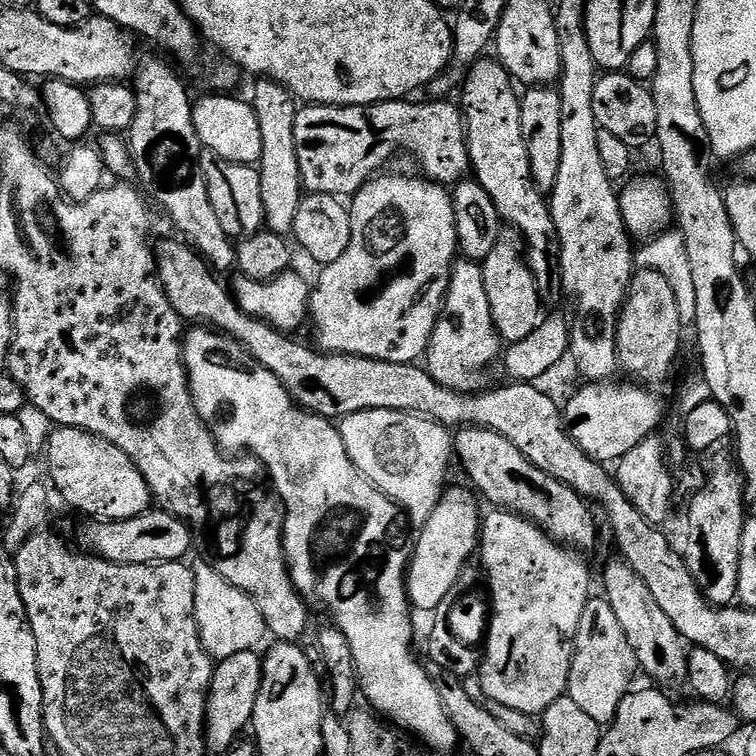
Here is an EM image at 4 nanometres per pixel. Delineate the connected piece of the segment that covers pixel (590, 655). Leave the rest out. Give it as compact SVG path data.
M603 598L589 599L586 610L582 610L582 622L578 626L576 648L572 651L572 665L570 666L570 678L568 679L566 694L587 717L592 718L596 724L607 726L616 717L616 711L622 698L627 696L633 687L632 679L635 676L638 676L638 665L634 646L630 646L630 642L626 642L626 633L622 630L622 625L614 614L614 606L610 606L610 602Z

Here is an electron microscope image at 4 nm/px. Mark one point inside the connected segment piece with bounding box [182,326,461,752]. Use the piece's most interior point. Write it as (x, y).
(345, 553)

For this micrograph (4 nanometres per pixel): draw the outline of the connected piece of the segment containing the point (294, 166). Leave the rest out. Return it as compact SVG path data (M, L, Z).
M259 79L251 97L252 109L257 115L258 128L262 133L262 158L258 165L259 185L262 191L262 204L265 225L271 232L282 237L291 235L298 206L304 197L304 187L300 180L297 144L294 142L294 122L297 120L299 105L288 88L275 80Z

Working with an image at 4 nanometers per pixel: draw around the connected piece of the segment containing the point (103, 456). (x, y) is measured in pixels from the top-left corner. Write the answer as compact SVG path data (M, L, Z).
M57 427L46 443L48 476L55 495L96 522L129 520L153 507L152 491L138 466L118 446L80 428Z

